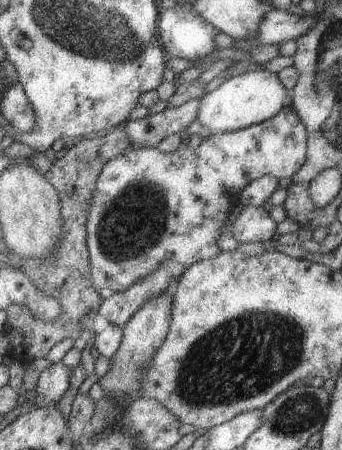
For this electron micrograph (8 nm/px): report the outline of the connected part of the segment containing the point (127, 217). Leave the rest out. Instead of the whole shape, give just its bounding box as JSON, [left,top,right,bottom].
[85,103,306,292]

